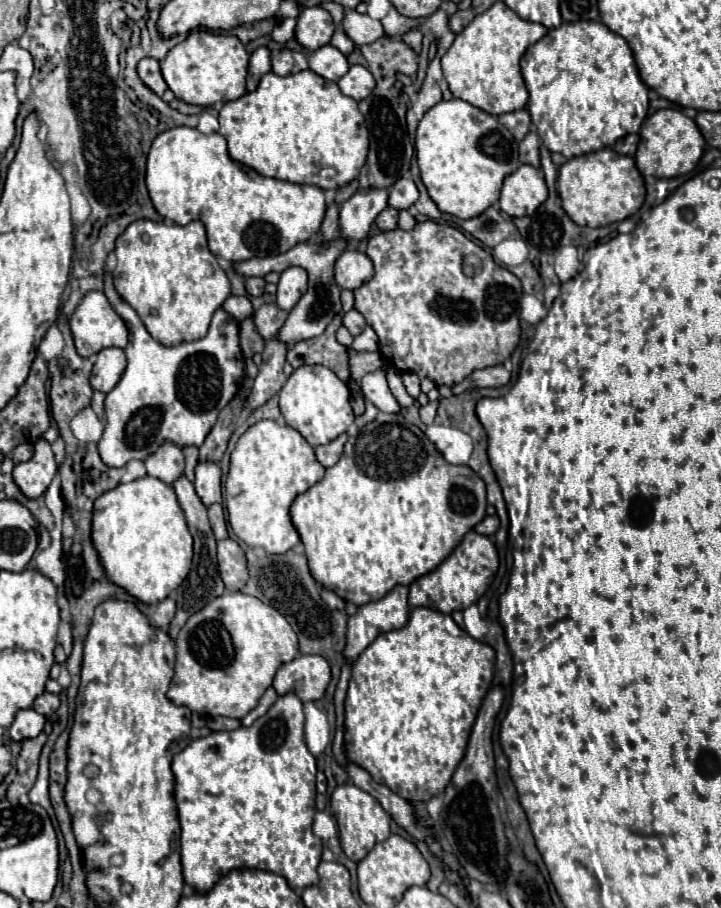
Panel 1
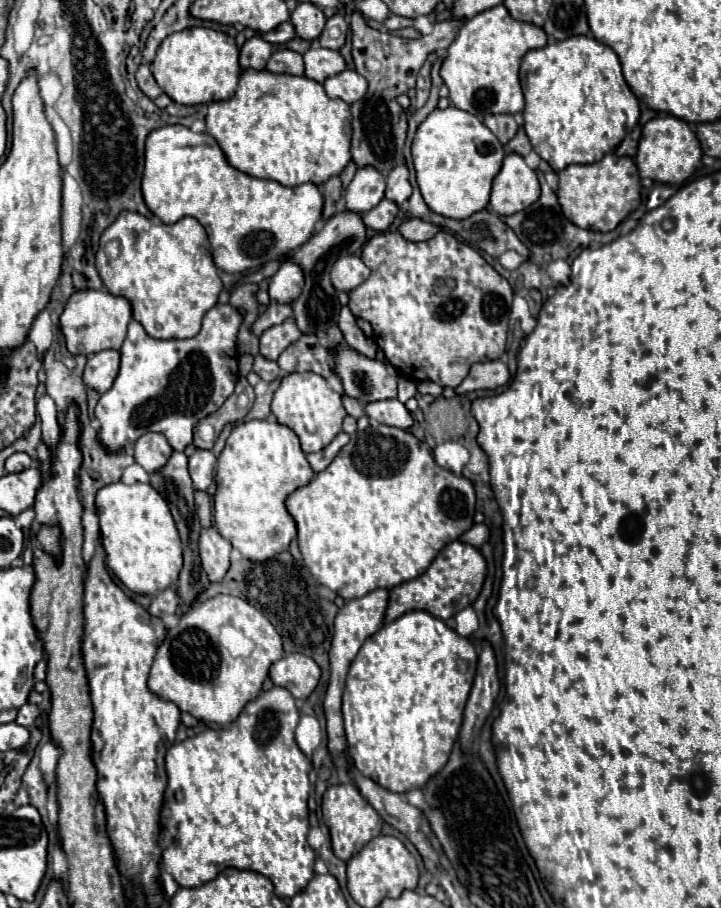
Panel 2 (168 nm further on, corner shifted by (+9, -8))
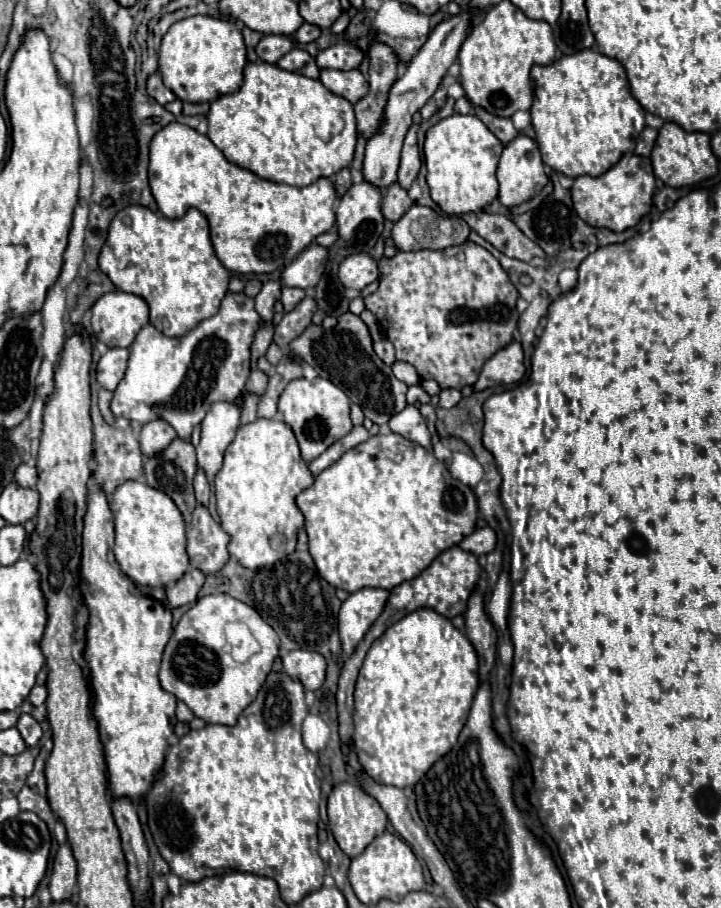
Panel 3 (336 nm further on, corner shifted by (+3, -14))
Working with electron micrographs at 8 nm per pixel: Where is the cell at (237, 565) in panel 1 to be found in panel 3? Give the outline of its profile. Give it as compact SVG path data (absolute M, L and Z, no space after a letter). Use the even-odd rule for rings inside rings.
M197 507L193 523L187 531L187 553L191 559L191 567L203 571L205 575L223 571L231 557L229 541L231 537L219 523L211 519L209 511Z

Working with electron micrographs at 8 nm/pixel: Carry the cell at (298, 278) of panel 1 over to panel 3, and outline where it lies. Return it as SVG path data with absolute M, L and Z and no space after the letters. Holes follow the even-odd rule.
M311 245L283 269L281 283L285 287L299 287L303 291L311 291L319 281L325 263L327 263L327 249Z

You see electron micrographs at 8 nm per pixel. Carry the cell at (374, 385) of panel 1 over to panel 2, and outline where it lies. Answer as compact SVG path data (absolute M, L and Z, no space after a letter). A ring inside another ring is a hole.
M397 399L367 403L365 411L367 411L369 419L383 423L383 425L391 425L391 427L399 427L399 429L409 429L413 425L413 415Z

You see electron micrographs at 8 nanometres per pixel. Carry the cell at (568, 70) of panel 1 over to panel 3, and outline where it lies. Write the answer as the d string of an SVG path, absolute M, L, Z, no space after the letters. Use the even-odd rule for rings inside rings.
M597 49L563 55L549 65L533 65L535 89L531 119L543 163L567 177L599 177L613 167L623 153L633 151L645 127L645 109L631 95L623 65Z

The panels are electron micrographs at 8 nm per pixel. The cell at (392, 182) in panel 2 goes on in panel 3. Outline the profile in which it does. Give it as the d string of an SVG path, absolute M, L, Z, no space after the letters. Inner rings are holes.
M411 125L405 135L405 143L403 143L403 151L401 151L399 177L397 177L399 185L403 189L409 189L411 183L415 181L419 169L421 169L421 159L419 159L419 147L417 147L417 125Z

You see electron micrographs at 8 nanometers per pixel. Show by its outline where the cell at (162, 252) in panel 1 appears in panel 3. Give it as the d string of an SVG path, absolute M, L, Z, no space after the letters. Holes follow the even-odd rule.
M137 205L125 207L111 221L107 241L99 255L99 267L117 289L133 293L147 301L151 311L149 323L167 337L183 337L191 329L195 329L203 319L213 317L219 311L219 305L227 293L227 283L231 277L231 273L217 259L211 245L207 219L197 209L189 209L181 219L167 219L163 215L153 213L147 207Z

